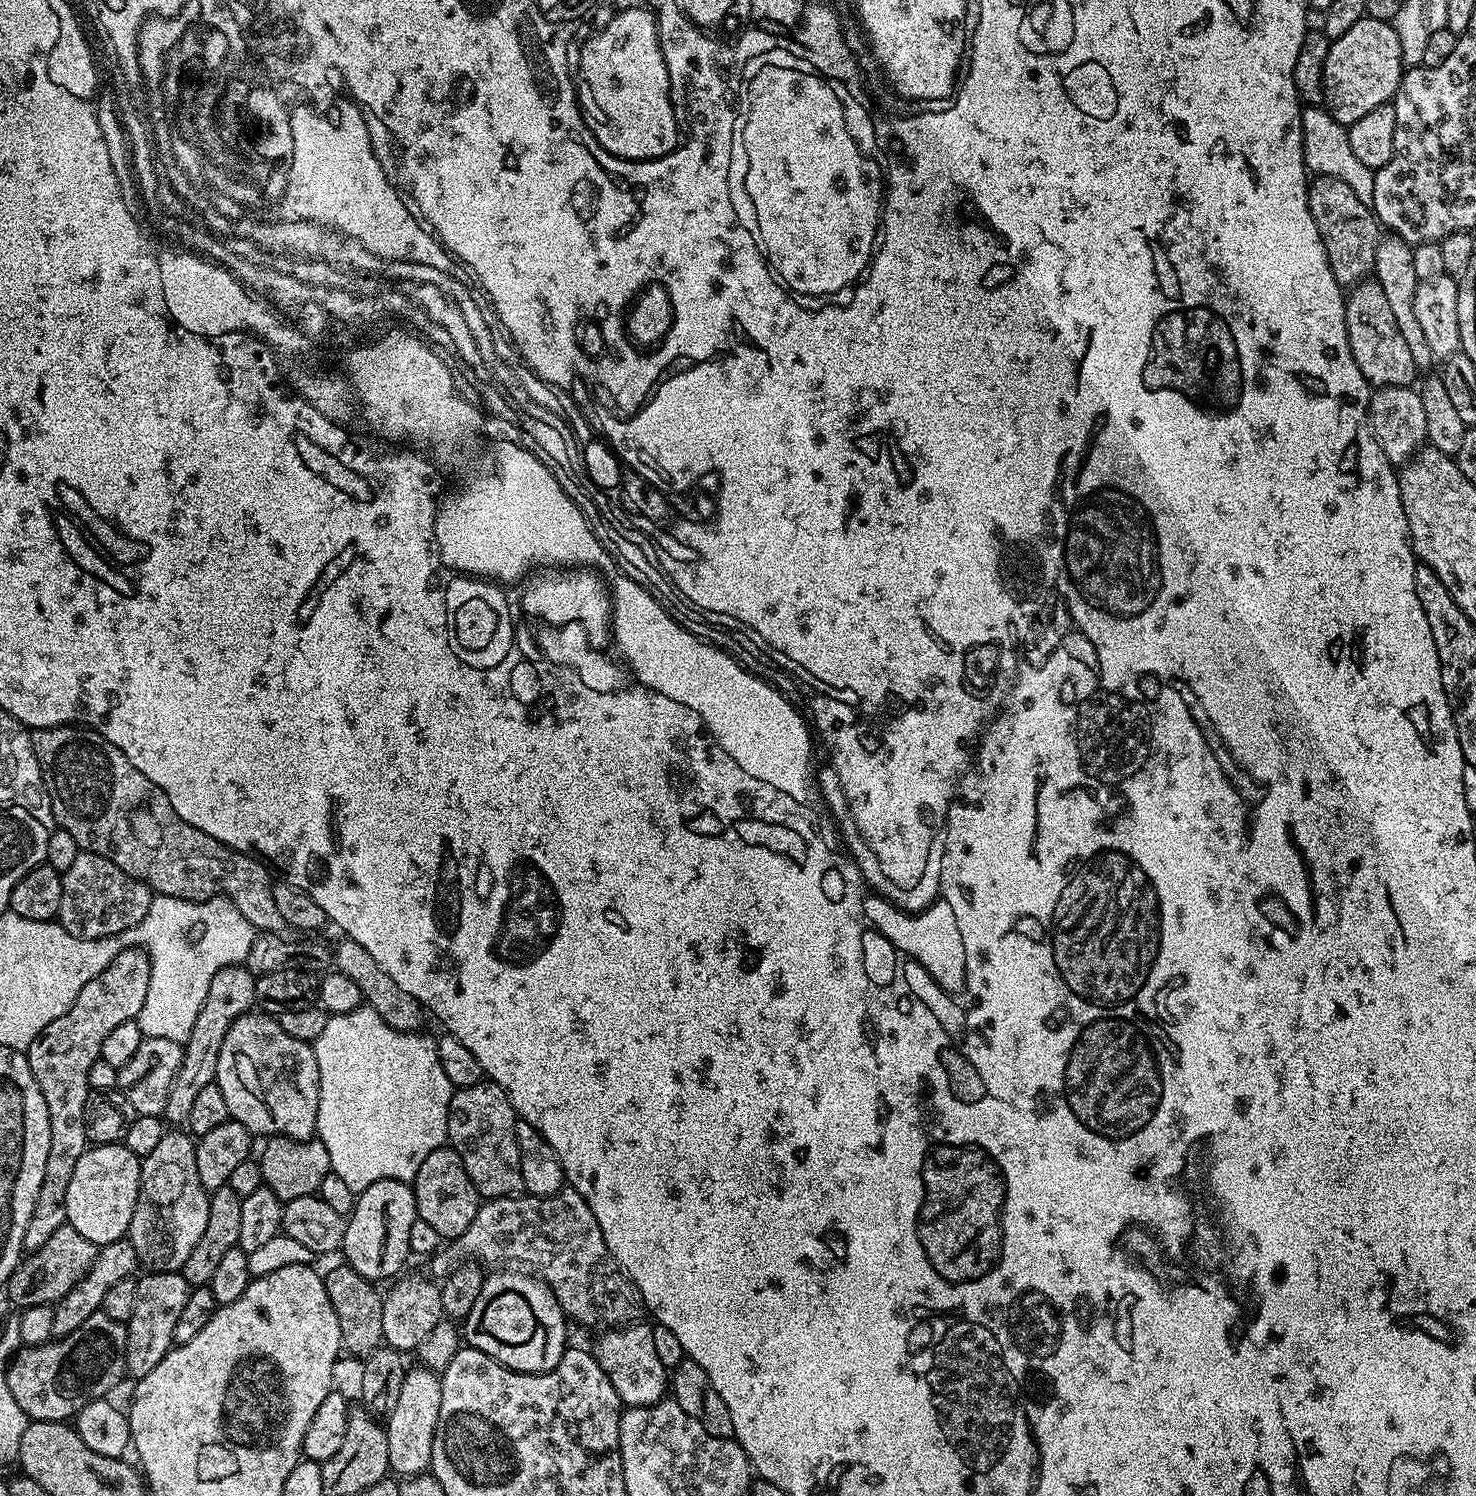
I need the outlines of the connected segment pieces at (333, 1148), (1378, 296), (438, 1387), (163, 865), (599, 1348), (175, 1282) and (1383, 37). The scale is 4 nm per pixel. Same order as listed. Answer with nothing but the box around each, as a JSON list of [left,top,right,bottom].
[[314,1006,454,1194],[1344,278,1418,388],[386,1367,442,1477],[31,724,286,934],[594,1322,670,1408],[126,1272,190,1378],[1323,14,1405,126]]

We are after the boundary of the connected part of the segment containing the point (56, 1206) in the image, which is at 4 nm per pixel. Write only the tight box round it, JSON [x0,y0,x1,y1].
[25,948,152,1253]

